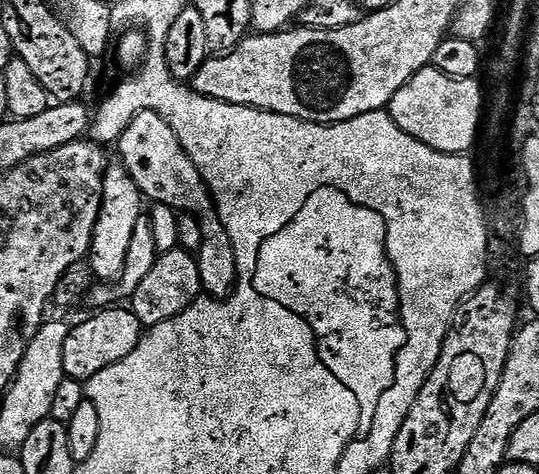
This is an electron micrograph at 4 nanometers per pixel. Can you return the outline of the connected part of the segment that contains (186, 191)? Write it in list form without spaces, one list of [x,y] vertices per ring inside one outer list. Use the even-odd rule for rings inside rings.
[[[153,110],[136,114],[120,137],[118,149],[119,161],[130,172],[134,184],[138,184],[141,195],[149,203],[168,206],[180,214],[192,214],[200,219],[202,245],[194,254],[200,273],[200,285],[207,297],[228,297],[236,286],[236,253],[226,228],[222,228],[222,220],[216,215],[208,185],[202,180],[198,168],[194,168],[194,160],[186,156],[174,128]]]

